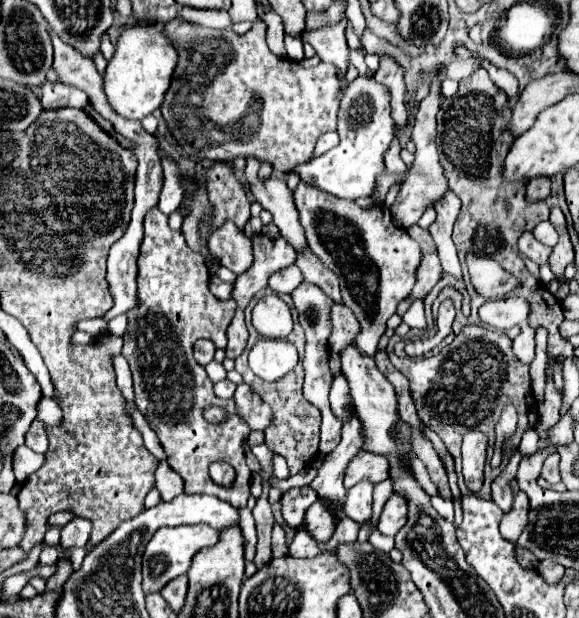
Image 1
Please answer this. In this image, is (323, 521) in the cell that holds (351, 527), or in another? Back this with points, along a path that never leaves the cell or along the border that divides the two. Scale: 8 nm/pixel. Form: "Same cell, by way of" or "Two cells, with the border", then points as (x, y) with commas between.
Two cells, with the border (320, 546), (323, 543), (329, 542), (332, 539), (335, 529), (337, 528), (337, 523)

